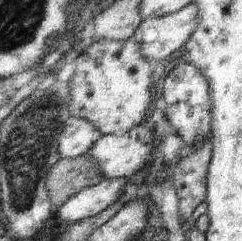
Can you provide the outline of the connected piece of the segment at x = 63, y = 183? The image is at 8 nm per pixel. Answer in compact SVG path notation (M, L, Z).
M89 154L73 159L59 158L49 168L46 177L47 195L53 209L101 179L101 172Z

